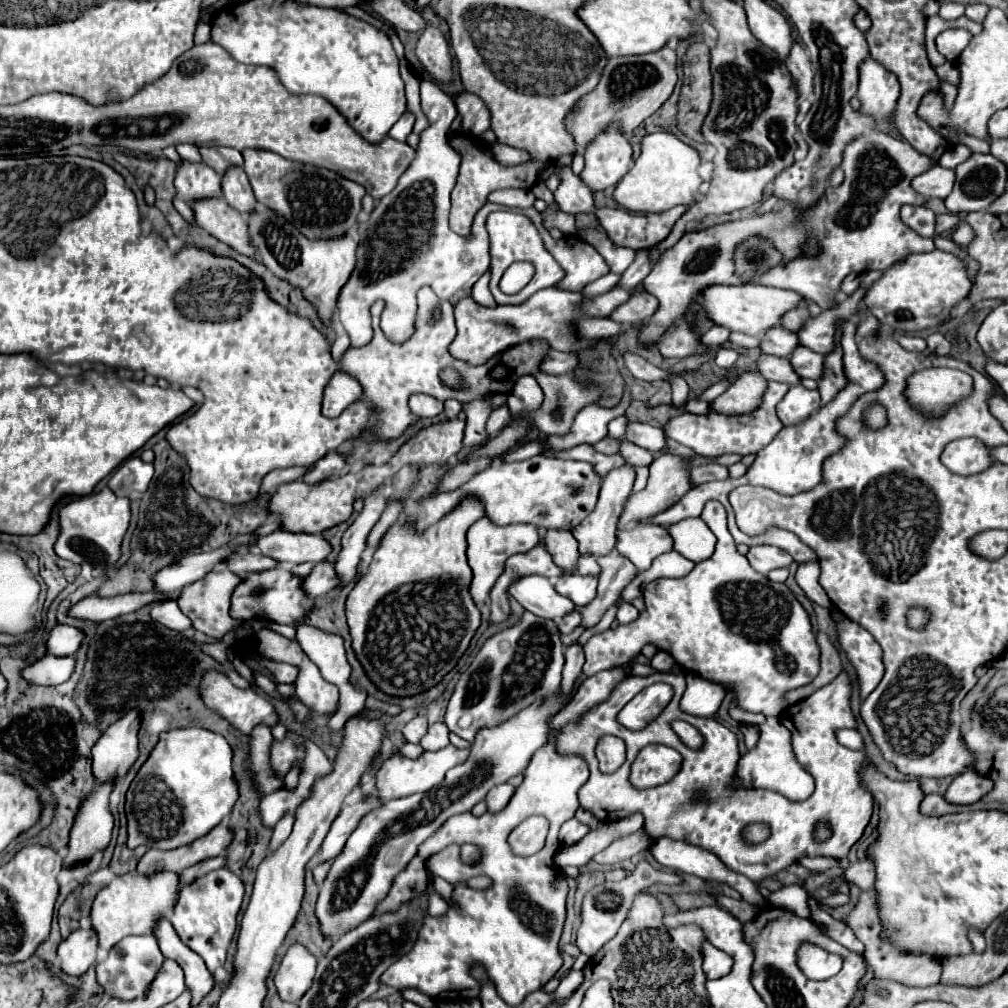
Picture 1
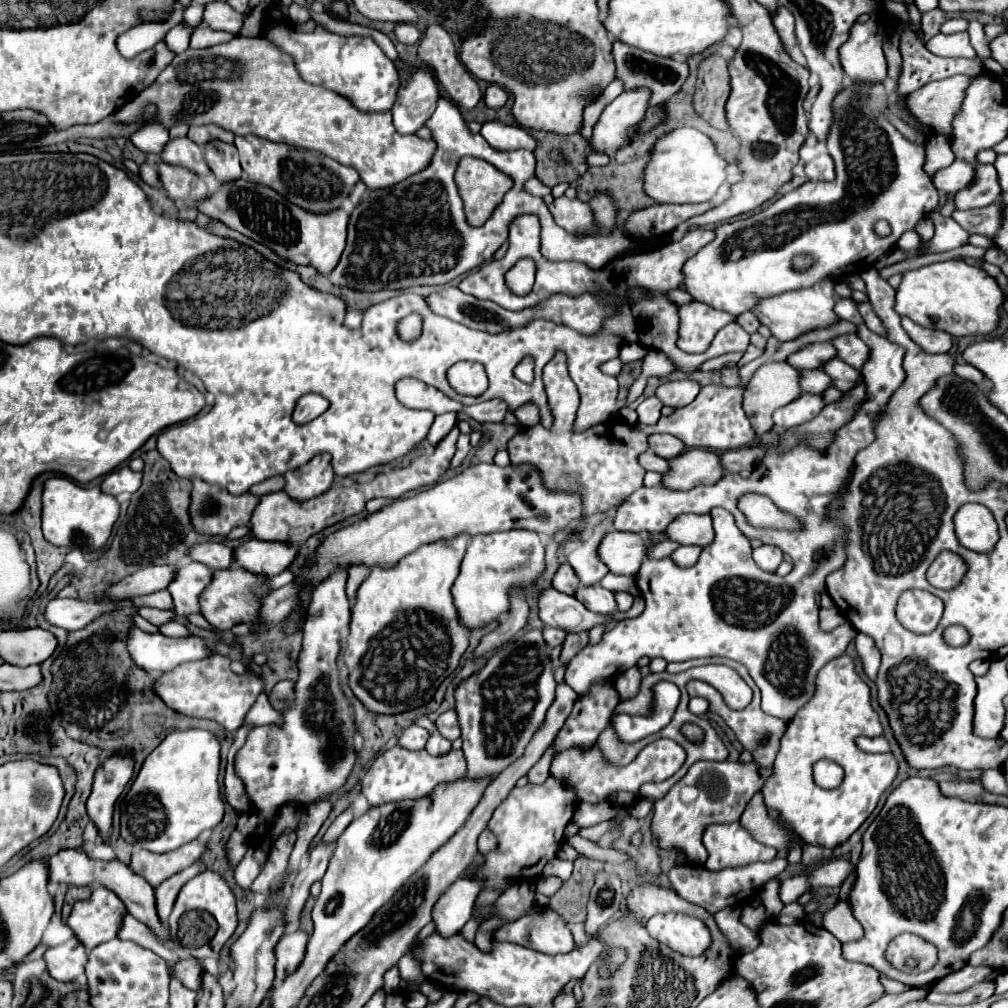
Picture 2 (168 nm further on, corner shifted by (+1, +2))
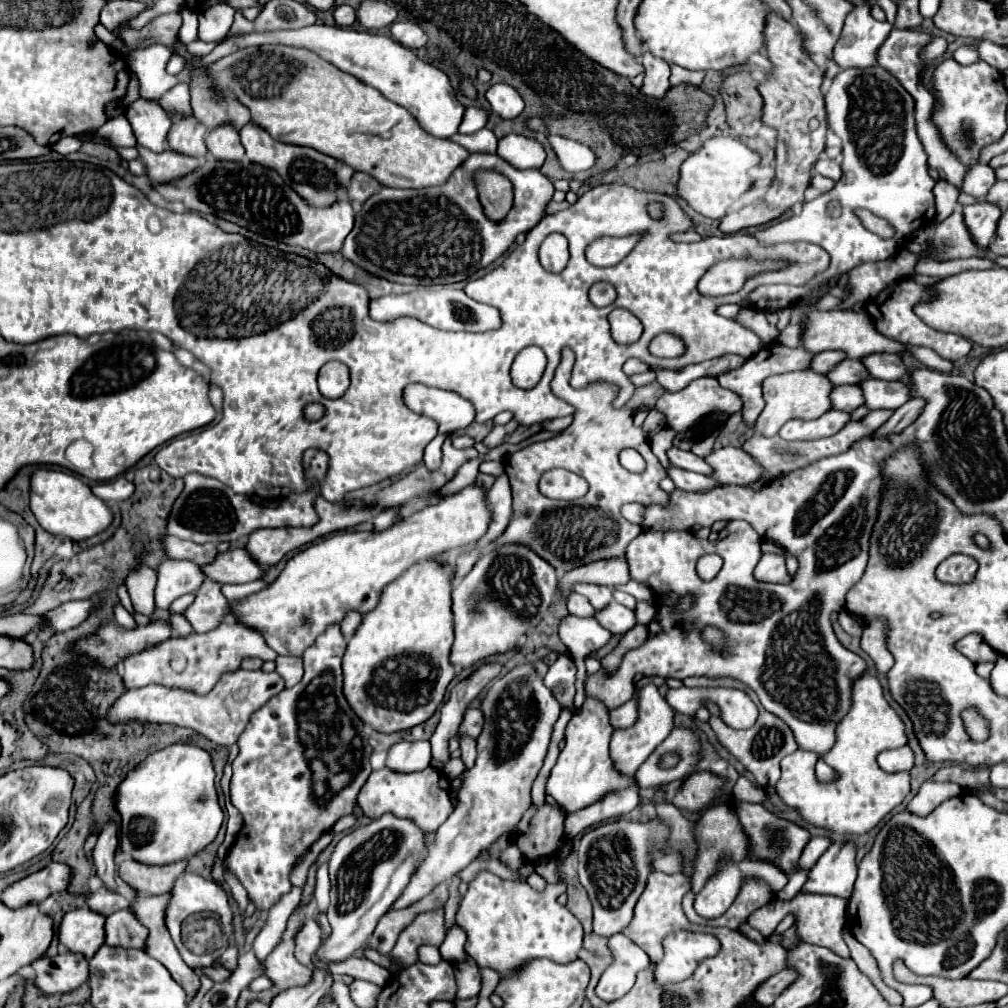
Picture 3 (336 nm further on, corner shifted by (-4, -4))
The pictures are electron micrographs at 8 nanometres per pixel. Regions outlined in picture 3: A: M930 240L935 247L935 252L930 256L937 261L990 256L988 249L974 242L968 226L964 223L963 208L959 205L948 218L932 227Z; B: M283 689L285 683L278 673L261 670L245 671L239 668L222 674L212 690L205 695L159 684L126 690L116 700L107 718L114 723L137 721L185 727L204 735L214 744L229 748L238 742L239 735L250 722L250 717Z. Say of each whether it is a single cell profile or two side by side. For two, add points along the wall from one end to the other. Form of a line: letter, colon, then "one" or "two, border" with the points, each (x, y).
A: one
B: one

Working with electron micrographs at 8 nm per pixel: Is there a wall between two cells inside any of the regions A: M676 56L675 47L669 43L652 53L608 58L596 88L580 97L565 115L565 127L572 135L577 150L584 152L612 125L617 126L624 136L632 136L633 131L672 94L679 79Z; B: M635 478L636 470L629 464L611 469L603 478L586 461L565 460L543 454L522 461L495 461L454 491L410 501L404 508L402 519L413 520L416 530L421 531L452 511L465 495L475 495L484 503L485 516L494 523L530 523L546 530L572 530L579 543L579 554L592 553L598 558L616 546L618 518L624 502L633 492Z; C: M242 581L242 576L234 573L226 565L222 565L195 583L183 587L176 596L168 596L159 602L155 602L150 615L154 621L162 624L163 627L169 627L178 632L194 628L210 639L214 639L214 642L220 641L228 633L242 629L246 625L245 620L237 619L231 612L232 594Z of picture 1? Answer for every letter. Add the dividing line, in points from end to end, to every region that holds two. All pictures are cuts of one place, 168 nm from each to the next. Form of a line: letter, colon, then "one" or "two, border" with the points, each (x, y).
A: one
B: two, border (603, 478), (593, 509), (570, 529)
C: two, border (176, 596), (179, 609), (191, 621), (193, 627)

